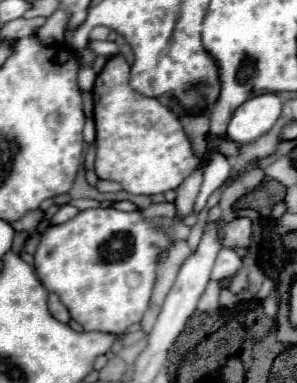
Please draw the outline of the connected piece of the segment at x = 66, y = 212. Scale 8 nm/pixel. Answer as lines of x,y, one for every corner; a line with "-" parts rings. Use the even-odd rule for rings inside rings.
62,205
62,207
58,209
58,213
52,217
50,225
62,225
62,223
70,221
76,213
78,213
78,209
76,209
76,207
72,207
72,205

